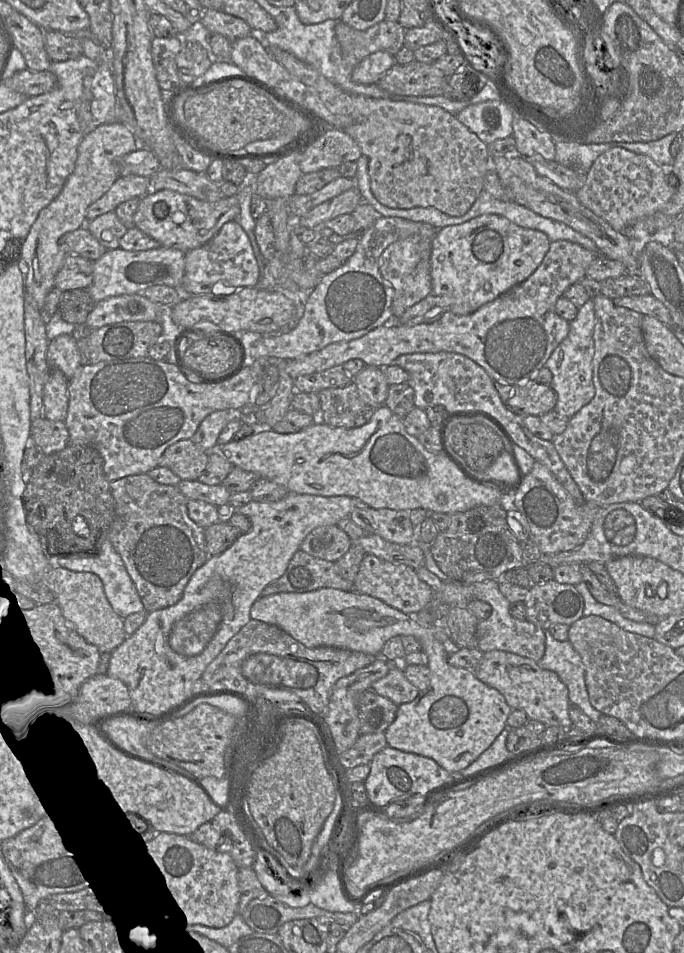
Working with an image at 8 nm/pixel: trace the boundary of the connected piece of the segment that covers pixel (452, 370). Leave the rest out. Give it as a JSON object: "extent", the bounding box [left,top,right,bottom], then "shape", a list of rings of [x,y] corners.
{"extent":[393,352,585,504],"shape":[[[453,352],[404,354],[393,362],[407,371],[407,383],[414,390],[414,404],[425,410],[430,406],[443,406],[450,417],[482,413],[495,420],[513,444],[527,451],[535,461],[543,464],[565,488],[578,504],[585,502],[584,497],[560,458],[552,441],[543,440],[532,434],[524,424],[523,417],[516,414],[502,401],[494,381],[475,361]]]}

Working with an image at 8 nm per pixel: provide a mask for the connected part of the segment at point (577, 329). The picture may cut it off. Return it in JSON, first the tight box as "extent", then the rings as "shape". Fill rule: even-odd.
{"extent":[545,299,595,418],"shape":[[[589,299],[578,309],[576,317],[569,322],[569,325],[567,337],[552,352],[545,367],[552,373],[550,386],[557,393],[557,403],[554,410],[560,415],[570,418],[587,405],[595,395],[592,365],[595,352],[593,339],[595,310],[592,299]]]}

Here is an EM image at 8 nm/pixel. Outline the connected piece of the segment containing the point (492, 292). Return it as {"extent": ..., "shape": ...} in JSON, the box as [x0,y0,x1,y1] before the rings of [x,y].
{"extent":[430,214,550,314],"shape":[[[496,214],[437,229],[430,258],[431,294],[451,297],[449,311],[454,314],[471,314],[525,281],[542,263],[550,245],[543,232],[520,227]]]}

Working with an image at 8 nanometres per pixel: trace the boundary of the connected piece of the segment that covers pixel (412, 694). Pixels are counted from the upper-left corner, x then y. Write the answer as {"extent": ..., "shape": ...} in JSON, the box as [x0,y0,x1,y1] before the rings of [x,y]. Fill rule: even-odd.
{"extent":[371,660,420,705],"shape":[[[404,660],[403,663],[394,663],[387,675],[375,681],[371,689],[396,705],[413,701],[420,694],[420,690],[405,677],[403,671]]]}

